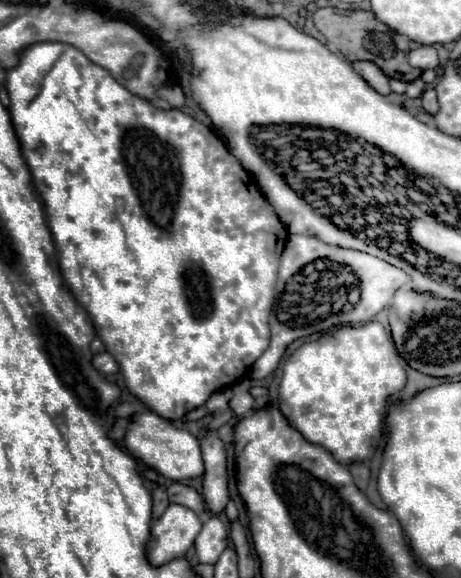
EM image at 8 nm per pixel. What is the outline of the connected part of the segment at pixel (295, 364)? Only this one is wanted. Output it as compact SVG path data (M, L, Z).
M368 321L364 325L334 327L318 334L310 343L300 345L284 363L280 401L290 409L290 425L294 425L306 441L322 445L340 463L352 463L356 459L372 457L374 447L382 443L384 413L388 401L396 391L404 387L404 383L406 371L402 367L402 357L392 341L392 335L386 333L382 323Z

